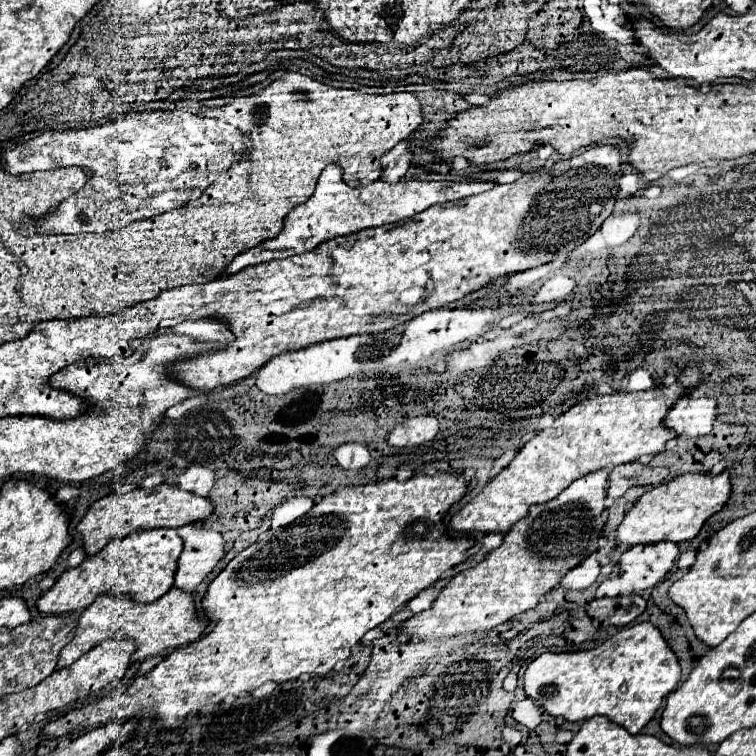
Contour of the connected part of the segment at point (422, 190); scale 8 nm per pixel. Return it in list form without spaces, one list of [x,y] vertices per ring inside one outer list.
[[[328,164],[324,172],[320,174],[320,180],[316,184],[314,194],[304,202],[292,208],[292,212],[286,216],[282,232],[276,238],[264,240],[264,244],[258,244],[250,248],[246,254],[240,252],[230,262],[230,268],[222,272],[218,278],[226,278],[236,274],[238,270],[254,264],[268,262],[272,258],[288,258],[294,254],[302,254],[308,250],[314,250],[320,242],[346,236],[352,232],[360,232],[370,226],[384,226],[392,224],[404,218],[410,218],[434,204],[444,204],[450,200],[460,200],[466,196],[474,196],[480,192],[486,192],[494,188],[496,182],[492,180],[474,180],[474,182],[424,182],[424,180],[400,180],[396,184],[386,184],[384,180],[374,180],[368,186],[362,188],[350,188],[342,180],[342,168],[338,164]]]

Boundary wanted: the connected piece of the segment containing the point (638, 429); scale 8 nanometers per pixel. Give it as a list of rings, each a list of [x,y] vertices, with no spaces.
[[[686,368],[670,386],[652,388],[646,392],[614,392],[610,396],[594,396],[572,406],[568,412],[556,418],[550,428],[540,430],[530,442],[526,442],[514,460],[484,486],[484,492],[480,492],[470,504],[452,516],[450,528],[482,534],[504,534],[514,522],[528,514],[532,504],[542,504],[556,498],[574,480],[602,468],[616,468],[620,464],[636,462],[644,454],[664,452],[664,446],[674,438],[674,432],[664,428],[662,420],[668,408],[684,396],[684,390],[692,388],[698,380],[698,370]]]

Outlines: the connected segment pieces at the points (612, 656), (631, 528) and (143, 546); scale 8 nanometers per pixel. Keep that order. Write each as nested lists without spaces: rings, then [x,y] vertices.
[[[652,622],[624,628],[592,650],[544,652],[524,674],[526,696],[538,702],[548,714],[562,716],[568,722],[606,716],[630,734],[638,734],[652,720],[662,700],[678,688],[678,682],[678,658]]]
[[[722,472],[718,476],[710,474],[676,476],[670,482],[650,488],[646,494],[642,494],[642,498],[630,508],[630,512],[626,512],[616,534],[616,540],[624,546],[652,544],[662,540],[682,544],[686,540],[692,540],[700,532],[702,524],[726,504],[728,496],[730,496],[728,472]]]
[[[174,528],[144,530],[106,544],[102,552],[106,552],[106,556],[88,556],[80,566],[66,570],[56,584],[42,594],[36,608],[42,614],[68,614],[74,610],[84,610],[100,594],[128,594],[136,602],[154,602],[174,584],[178,558],[182,552],[182,538]]]

